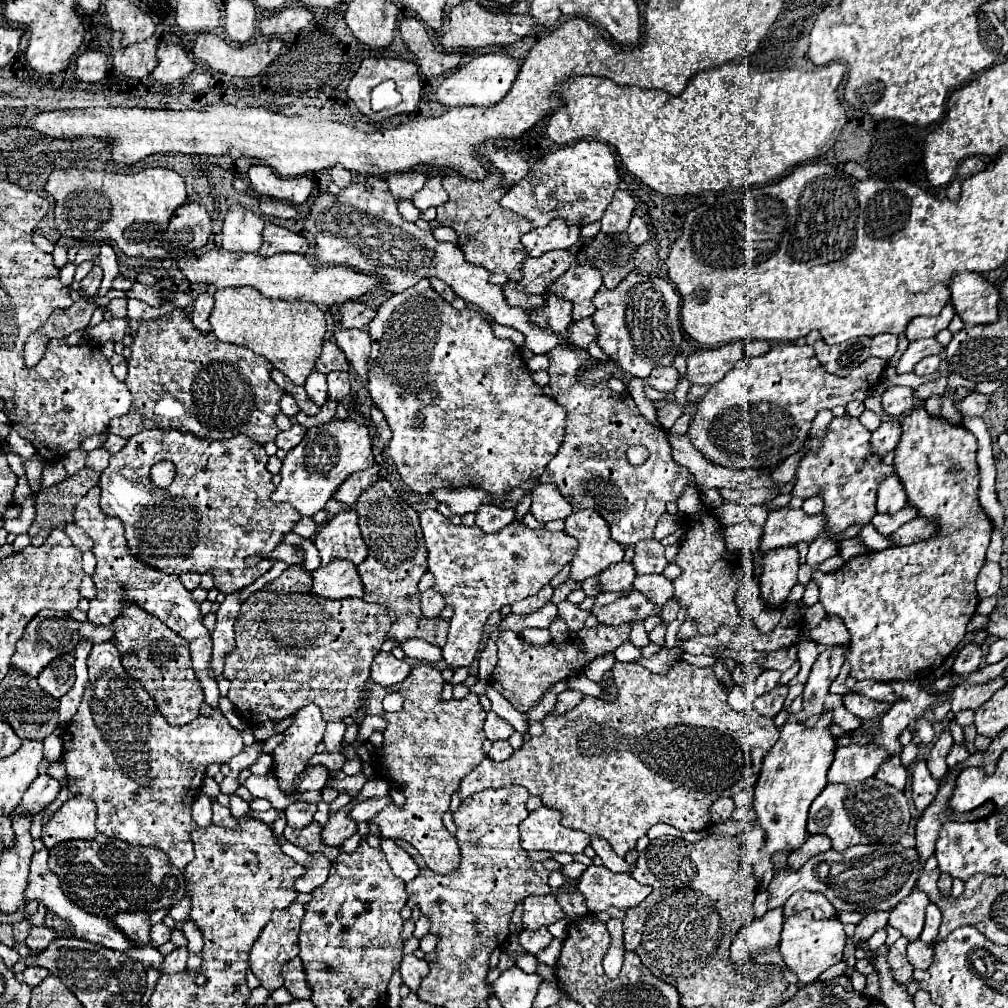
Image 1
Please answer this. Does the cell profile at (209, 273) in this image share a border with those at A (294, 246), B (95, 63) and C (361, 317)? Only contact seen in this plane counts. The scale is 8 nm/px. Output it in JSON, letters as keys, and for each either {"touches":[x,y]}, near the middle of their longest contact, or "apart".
{"A":{"touches":[280,253]},"B":"apart","C":{"touches":[349,299]}}

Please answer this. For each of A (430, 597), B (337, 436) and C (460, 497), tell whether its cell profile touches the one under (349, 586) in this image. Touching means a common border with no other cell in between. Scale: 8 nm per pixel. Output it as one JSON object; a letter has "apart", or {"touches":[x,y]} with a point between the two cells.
{"A":"apart","B":"apart","C":"apart"}

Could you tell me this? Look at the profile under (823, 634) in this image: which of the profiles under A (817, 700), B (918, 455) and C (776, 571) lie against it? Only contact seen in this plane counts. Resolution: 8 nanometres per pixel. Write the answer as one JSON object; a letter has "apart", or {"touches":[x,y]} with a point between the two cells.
{"A":{"touches":[835,646]},"B":{"touches":[845,626]},"C":"apart"}

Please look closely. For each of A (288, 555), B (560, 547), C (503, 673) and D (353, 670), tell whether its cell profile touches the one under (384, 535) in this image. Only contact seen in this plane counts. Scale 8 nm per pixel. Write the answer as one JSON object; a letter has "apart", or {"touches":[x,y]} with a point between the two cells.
{"A":"apart","B":{"touches":[424,540]},"C":"apart","D":{"touches":[383,606]}}

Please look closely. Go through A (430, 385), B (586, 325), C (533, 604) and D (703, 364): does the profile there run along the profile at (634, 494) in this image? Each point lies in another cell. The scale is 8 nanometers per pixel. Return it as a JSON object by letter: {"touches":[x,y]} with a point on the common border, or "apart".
{"A":{"touches":[563,436]},"B":{"touches":[578,347]},"C":"apart","D":"apart"}

